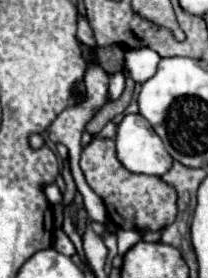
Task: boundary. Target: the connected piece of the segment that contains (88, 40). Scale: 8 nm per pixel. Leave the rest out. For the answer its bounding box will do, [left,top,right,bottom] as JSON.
[78,16,98,50]

